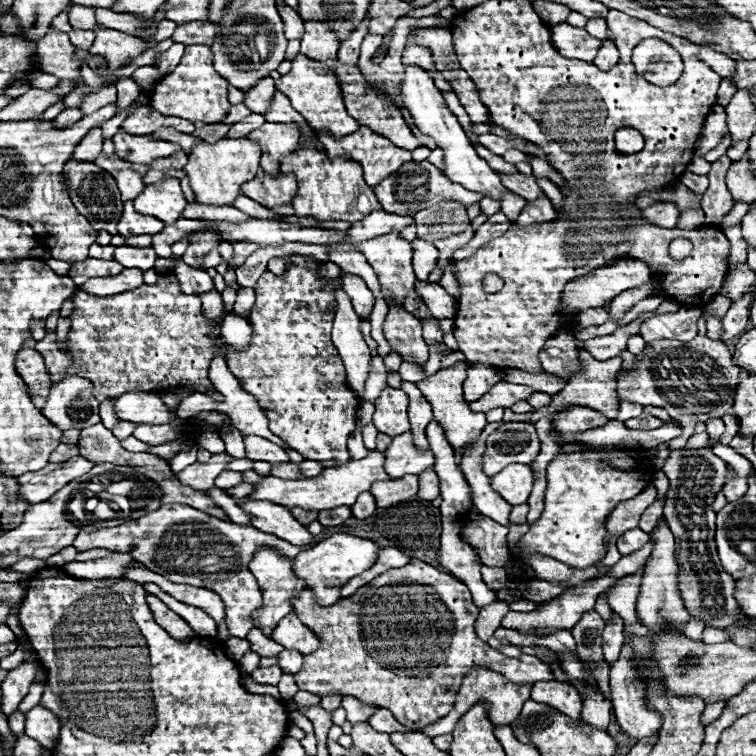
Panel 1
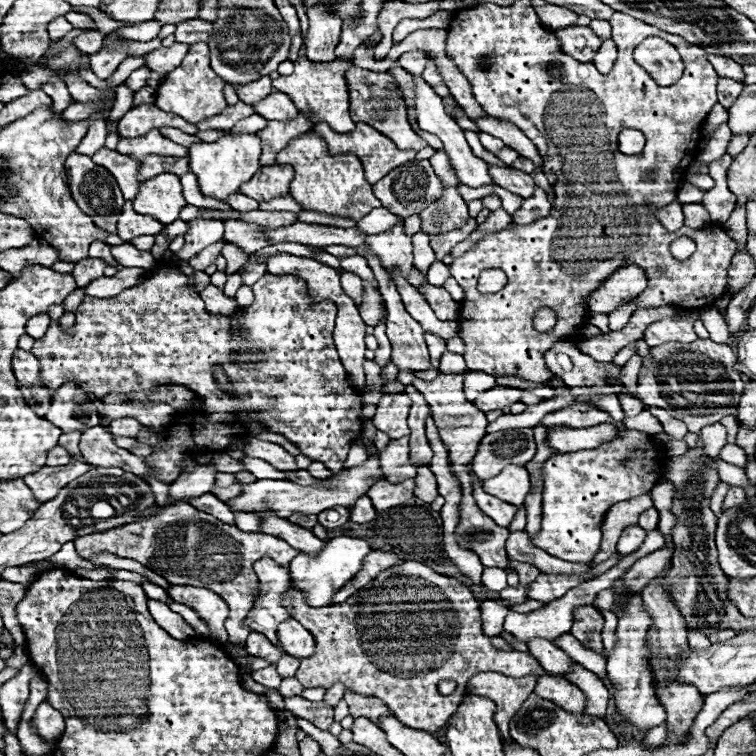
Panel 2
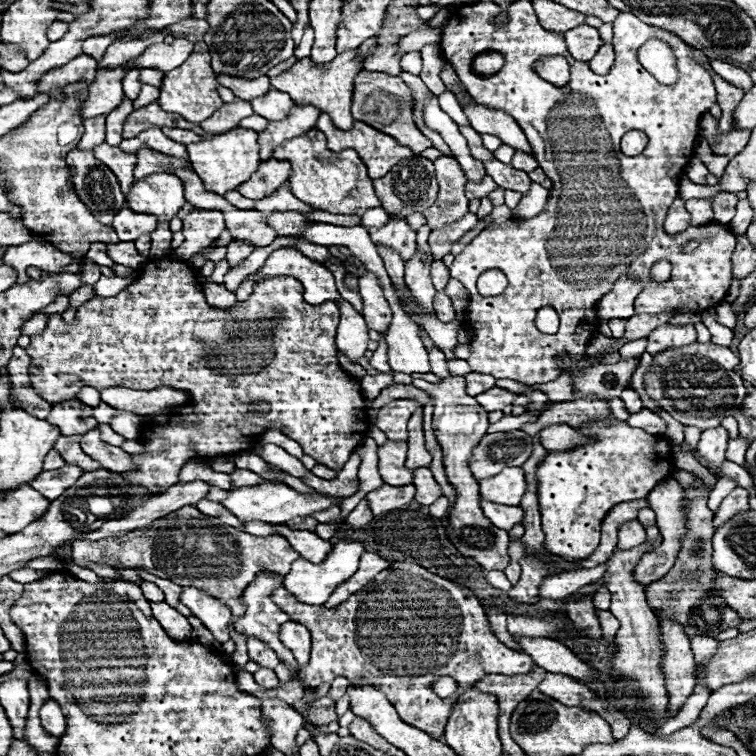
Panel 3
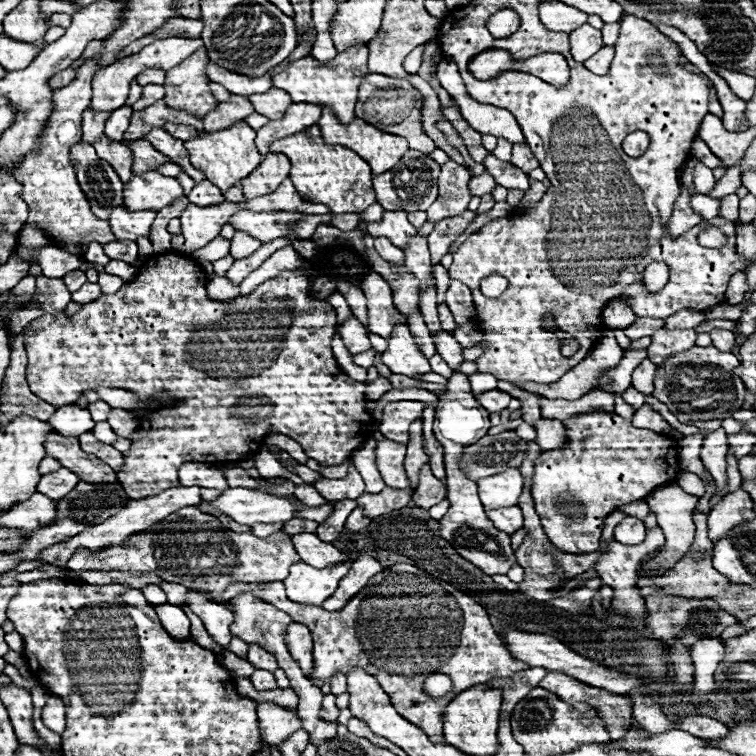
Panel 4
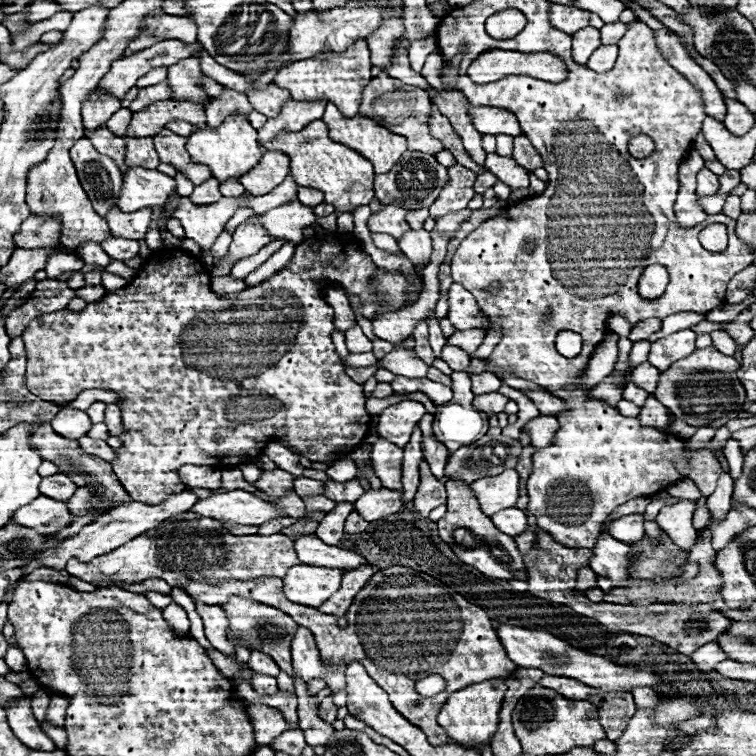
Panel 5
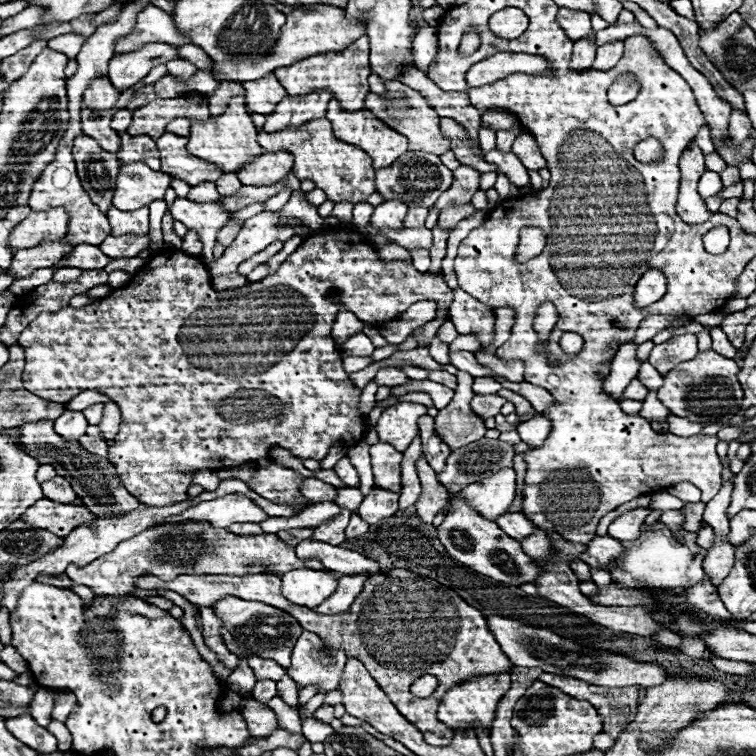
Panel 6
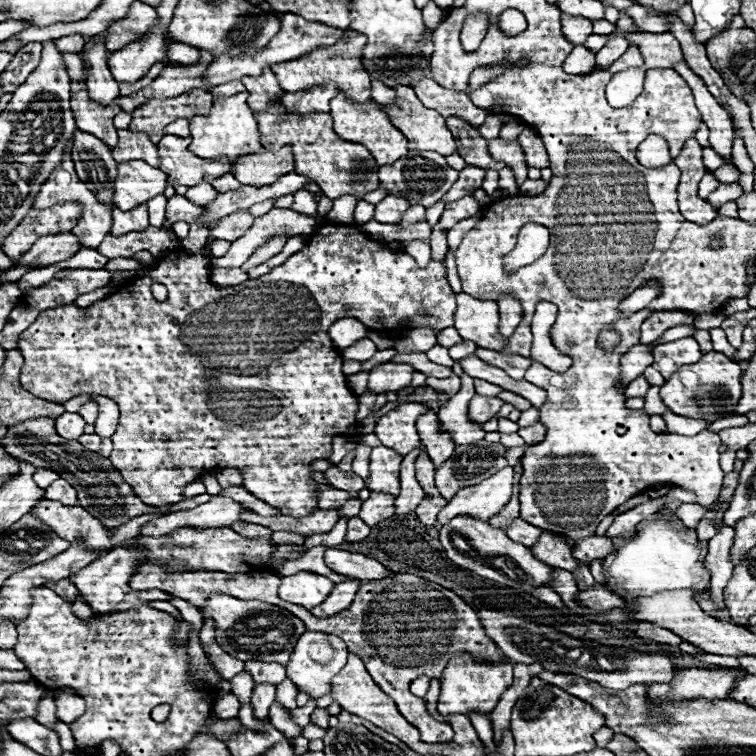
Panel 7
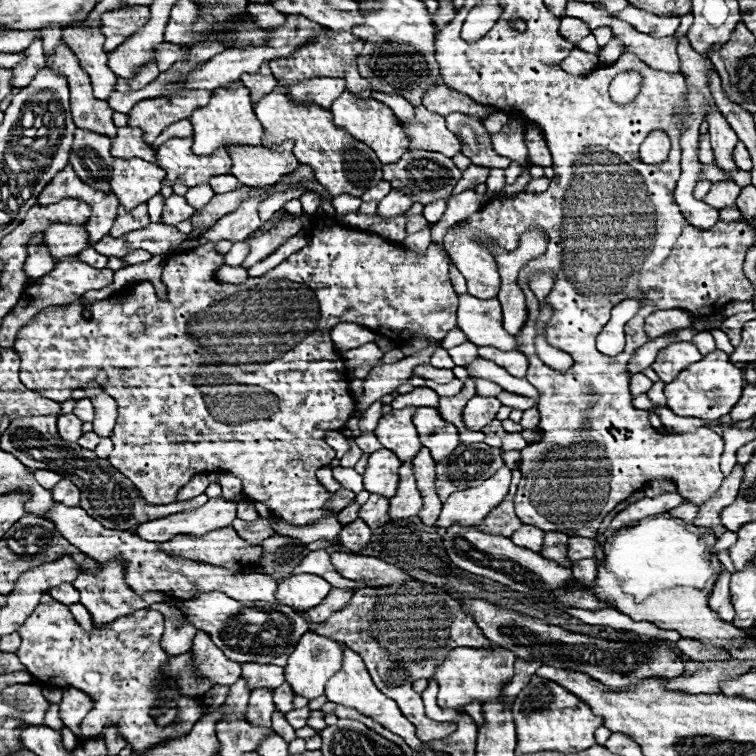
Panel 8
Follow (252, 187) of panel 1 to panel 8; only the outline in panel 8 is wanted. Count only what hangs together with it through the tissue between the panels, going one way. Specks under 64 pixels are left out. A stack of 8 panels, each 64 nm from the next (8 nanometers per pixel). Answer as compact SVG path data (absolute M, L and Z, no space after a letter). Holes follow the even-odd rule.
M286 140L280 144L280 150L270 150L264 146L246 148L232 146L228 148L232 158L232 172L244 186L270 186L276 184L284 174L290 174L298 168L298 160L292 154L292 144Z

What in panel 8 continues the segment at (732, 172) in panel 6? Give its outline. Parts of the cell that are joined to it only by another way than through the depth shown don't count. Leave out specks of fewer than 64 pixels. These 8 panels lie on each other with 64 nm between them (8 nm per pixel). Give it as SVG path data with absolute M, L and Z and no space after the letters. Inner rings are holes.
M704 164L704 166L702 166L702 176L700 176L700 178L702 178L702 180L710 180L710 182L732 180L732 178L728 176L728 172L724 172L724 170L716 168L716 166L708 166L708 164Z

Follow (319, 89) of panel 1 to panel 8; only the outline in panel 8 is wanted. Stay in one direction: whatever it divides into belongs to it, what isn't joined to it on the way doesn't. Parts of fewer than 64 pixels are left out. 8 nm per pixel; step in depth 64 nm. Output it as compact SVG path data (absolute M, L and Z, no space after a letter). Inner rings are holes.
M342 32L342 34L320 34L314 36L310 44L306 44L304 48L300 48L298 52L294 52L292 56L284 58L284 60L272 60L270 68L278 80L278 84L284 84L286 88L298 84L298 82L306 82L310 78L324 78L324 76L332 76L332 78L340 78L346 82L346 90L350 90L354 96L360 98L370 98L372 88L368 84L366 78L360 76L358 66L356 66L356 56L360 54L362 48L362 40L356 38L350 32Z

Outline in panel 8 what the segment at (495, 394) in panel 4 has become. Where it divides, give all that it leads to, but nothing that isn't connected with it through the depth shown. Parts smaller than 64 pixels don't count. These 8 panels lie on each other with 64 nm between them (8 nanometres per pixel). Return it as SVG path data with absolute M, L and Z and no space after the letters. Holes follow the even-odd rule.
M474 396L464 410L464 424L470 430L482 430L486 424L490 424L496 418L496 412L500 408L500 400L494 396Z

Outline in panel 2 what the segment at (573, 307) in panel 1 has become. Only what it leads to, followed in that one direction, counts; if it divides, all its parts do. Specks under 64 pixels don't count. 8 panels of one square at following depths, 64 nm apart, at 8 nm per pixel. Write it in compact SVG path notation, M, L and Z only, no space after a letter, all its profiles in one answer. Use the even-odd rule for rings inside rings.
M622 266L588 296L588 306L593 312L609 315L620 302L638 296L646 288L646 282L648 278L640 266Z

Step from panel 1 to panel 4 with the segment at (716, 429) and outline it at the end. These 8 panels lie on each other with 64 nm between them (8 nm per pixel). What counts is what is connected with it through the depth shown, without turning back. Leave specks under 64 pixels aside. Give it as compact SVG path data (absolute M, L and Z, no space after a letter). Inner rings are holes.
M718 428L704 436L700 460L714 476L718 490L726 486L726 452L728 452L728 440L724 428Z

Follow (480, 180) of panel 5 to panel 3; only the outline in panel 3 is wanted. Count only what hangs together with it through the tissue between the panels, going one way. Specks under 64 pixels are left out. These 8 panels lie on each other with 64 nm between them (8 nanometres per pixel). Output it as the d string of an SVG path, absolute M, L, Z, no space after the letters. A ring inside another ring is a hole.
M486 175L484 182L480 184L472 184L472 182L467 182L465 185L465 195L472 199L481 199L487 197L492 190L496 190L498 185L493 181L493 179Z

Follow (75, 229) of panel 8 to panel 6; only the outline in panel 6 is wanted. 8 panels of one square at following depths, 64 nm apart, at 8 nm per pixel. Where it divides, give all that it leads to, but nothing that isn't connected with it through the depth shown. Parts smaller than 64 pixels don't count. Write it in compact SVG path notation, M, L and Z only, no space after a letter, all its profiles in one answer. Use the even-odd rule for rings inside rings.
M64 240L44 242L36 248L26 248L26 250L16 252L12 258L12 266L4 272L12 274L16 280L20 280L20 278L30 276L38 268L50 268L52 264L56 264L58 260L62 260L70 252L72 252L72 246L66 244Z

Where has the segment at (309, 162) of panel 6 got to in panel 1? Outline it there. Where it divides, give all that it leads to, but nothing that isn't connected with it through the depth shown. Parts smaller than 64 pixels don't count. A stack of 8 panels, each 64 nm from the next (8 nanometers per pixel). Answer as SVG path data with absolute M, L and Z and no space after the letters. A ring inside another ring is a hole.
M298 146L290 156L282 160L280 170L286 174L292 172L298 180L298 196L292 202L296 208L294 216L298 218L310 216L314 220L344 220L354 224L370 212L382 210L372 188L368 188L364 182L360 164L354 160L328 160L328 156L314 146Z

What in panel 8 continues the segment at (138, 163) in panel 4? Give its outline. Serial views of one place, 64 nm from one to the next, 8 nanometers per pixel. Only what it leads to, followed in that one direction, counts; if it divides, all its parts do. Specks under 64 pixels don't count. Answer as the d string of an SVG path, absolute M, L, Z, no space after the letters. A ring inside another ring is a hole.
M130 126L118 128L118 136L112 142L110 152L114 158L124 158L124 160L142 158L142 160L152 162L152 164L156 162L156 154L152 152L152 148L148 144L144 144L140 128L130 128Z

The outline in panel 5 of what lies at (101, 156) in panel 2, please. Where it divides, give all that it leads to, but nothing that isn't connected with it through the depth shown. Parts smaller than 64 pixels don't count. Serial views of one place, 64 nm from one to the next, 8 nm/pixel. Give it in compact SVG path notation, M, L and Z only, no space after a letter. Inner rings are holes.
M106 126L98 128L96 132L88 134L88 138L92 140L94 148L100 152L100 154L106 154L110 156L112 160L116 160L116 166L120 168L122 174L126 174L128 166L126 166L126 144L124 144L124 138L118 138L114 134L110 134L106 130Z

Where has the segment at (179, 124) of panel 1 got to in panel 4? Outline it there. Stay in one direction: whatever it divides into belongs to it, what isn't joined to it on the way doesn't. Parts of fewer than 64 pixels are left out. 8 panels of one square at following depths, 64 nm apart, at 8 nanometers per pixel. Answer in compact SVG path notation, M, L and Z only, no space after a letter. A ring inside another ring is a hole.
M158 100L152 106L148 106L148 108L132 114L130 126L124 132L124 140L138 140L146 132L150 132L152 128L164 126L166 122L172 122L172 124L188 124L188 126L194 126L198 132L204 130L202 128L202 120L196 120L196 118L192 118L186 112L176 112L176 110L168 108L162 100Z

